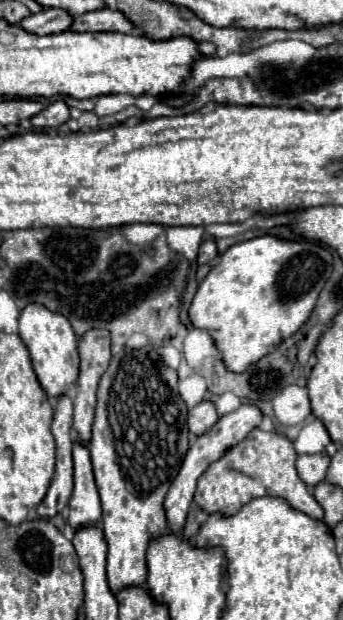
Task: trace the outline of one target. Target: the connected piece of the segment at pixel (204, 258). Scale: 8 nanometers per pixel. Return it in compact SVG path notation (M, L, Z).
M205 241L199 249L199 255L197 255L197 263L199 265L209 265L213 263L213 259L217 257L217 247L215 247L215 241Z

